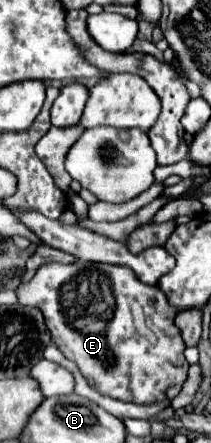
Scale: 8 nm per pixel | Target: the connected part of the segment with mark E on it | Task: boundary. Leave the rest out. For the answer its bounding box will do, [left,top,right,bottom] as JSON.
[16,261,188,405]

